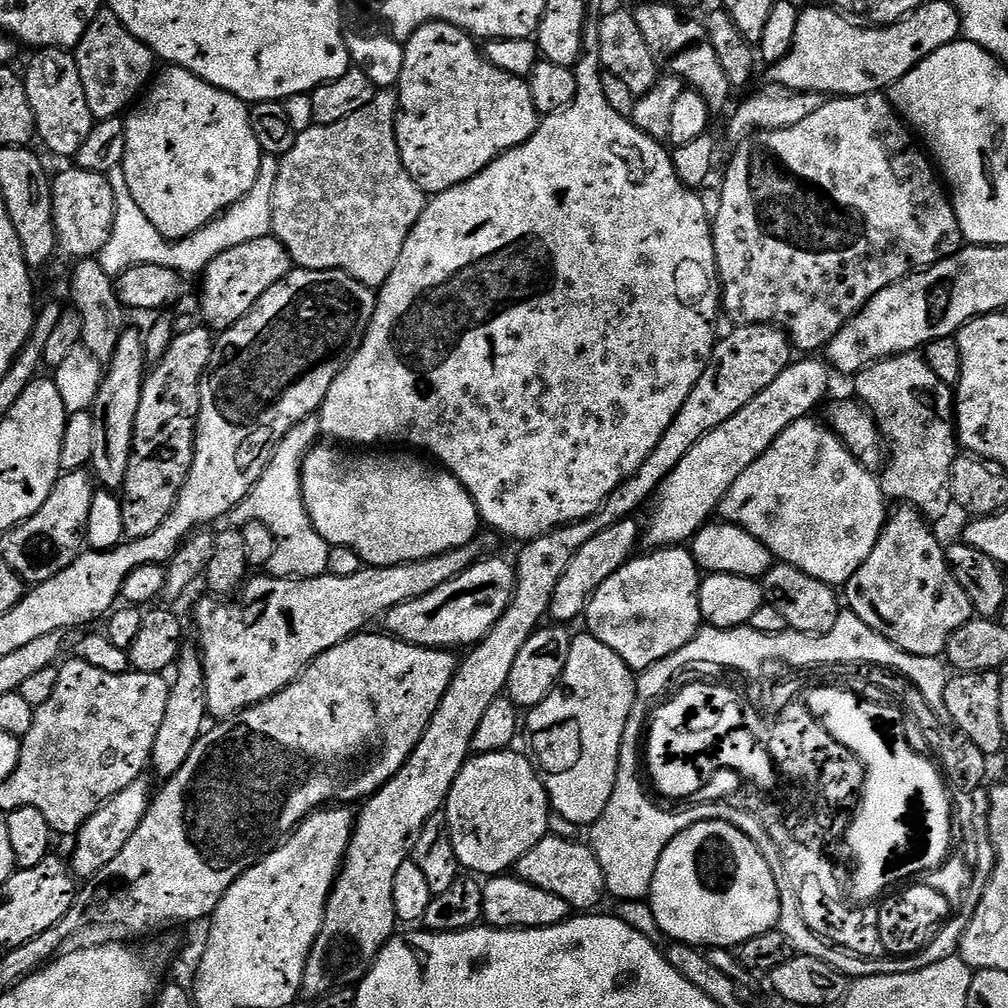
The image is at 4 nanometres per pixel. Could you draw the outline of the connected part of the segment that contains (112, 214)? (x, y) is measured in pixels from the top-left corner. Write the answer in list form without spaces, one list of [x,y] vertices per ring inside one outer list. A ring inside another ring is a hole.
[[[69,166],[57,176],[55,173],[52,180],[52,221],[56,227],[59,255],[64,255],[68,262],[99,257],[108,247],[110,234],[116,231],[118,192],[112,189],[108,180],[111,179],[103,172],[91,172],[75,166]]]

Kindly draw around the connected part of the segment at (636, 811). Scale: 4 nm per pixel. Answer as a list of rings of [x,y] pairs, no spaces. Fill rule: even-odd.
[[[844,610],[841,611],[838,622],[834,622],[834,630],[825,636],[814,636],[802,634],[792,629],[784,631],[778,635],[761,634],[749,625],[736,628],[709,628],[701,627],[696,633],[696,637],[682,650],[670,654],[666,658],[659,660],[654,666],[650,666],[642,673],[636,689],[636,705],[634,710],[630,710],[630,718],[626,722],[626,736],[622,742],[620,751],[620,769],[614,782],[614,794],[610,794],[610,802],[606,802],[606,810],[597,820],[590,825],[592,840],[590,847],[592,853],[598,858],[598,866],[602,866],[604,875],[604,886],[609,897],[613,896],[616,900],[641,900],[647,901],[648,892],[652,889],[652,879],[658,858],[662,858],[662,850],[672,839],[682,830],[686,830],[692,824],[697,824],[703,820],[710,820],[719,817],[725,820],[730,826],[742,830],[747,836],[751,836],[753,842],[762,850],[762,858],[770,866],[774,878],[778,882],[778,894],[780,895],[780,923],[778,930],[792,943],[793,949],[799,955],[813,956],[830,966],[834,966],[839,972],[844,973],[849,978],[859,978],[861,976],[885,976],[886,974],[906,974],[907,972],[917,972],[926,966],[933,965],[934,962],[941,961],[942,958],[955,955],[959,951],[961,936],[965,933],[966,926],[969,925],[970,918],[974,916],[974,910],[981,904],[982,894],[985,887],[989,884],[992,876],[992,868],[996,865],[996,854],[992,850],[992,839],[989,837],[989,824],[987,815],[988,798],[987,795],[980,794],[975,797],[976,808],[980,811],[980,816],[974,816],[970,820],[969,840],[972,842],[974,850],[974,860],[972,858],[972,873],[968,885],[963,891],[960,901],[960,912],[955,914],[937,931],[937,934],[928,942],[925,948],[915,954],[905,955],[903,958],[891,955],[887,959],[882,959],[877,964],[865,962],[863,960],[853,960],[852,957],[843,956],[841,952],[827,949],[821,945],[819,940],[814,939],[812,933],[801,924],[800,913],[797,905],[801,899],[796,894],[797,885],[790,879],[783,877],[783,869],[780,866],[780,859],[776,855],[776,846],[773,839],[760,833],[760,825],[753,819],[753,815],[734,812],[731,808],[724,808],[719,812],[716,807],[700,808],[693,812],[687,812],[684,816],[673,817],[665,816],[661,812],[652,809],[652,804],[644,804],[644,796],[636,789],[636,779],[634,778],[634,742],[633,734],[637,733],[642,720],[642,704],[647,699],[660,692],[660,688],[680,665],[688,665],[691,660],[702,659],[716,661],[719,664],[733,664],[738,668],[747,668],[758,665],[758,662],[772,662],[777,660],[788,660],[793,664],[809,664],[813,661],[831,660],[876,660],[880,664],[896,664],[896,668],[912,676],[920,688],[924,690],[924,695],[928,696],[928,701],[935,708],[937,714],[946,713],[946,686],[950,675],[950,668],[940,656],[915,656],[882,638],[878,630],[870,630],[862,618],[858,618],[854,613]]]

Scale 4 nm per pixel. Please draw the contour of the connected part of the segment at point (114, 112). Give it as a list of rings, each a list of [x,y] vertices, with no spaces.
[[[111,10],[100,11],[94,22],[90,22],[86,34],[76,43],[74,55],[78,62],[78,74],[82,74],[82,86],[86,90],[86,102],[90,105],[93,121],[109,120],[127,113],[149,87],[158,65],[156,53],[134,38],[134,34],[122,26],[118,14]]]

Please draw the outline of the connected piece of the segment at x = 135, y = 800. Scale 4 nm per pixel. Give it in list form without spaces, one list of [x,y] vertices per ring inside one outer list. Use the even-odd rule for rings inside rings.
[[[141,778],[134,781],[126,790],[112,796],[105,804],[93,814],[87,822],[75,833],[76,853],[70,856],[70,867],[77,877],[87,878],[98,874],[106,862],[114,862],[118,850],[130,842],[130,834],[138,830],[142,818],[146,818],[148,805],[154,799],[154,788],[147,784],[147,779]]]

